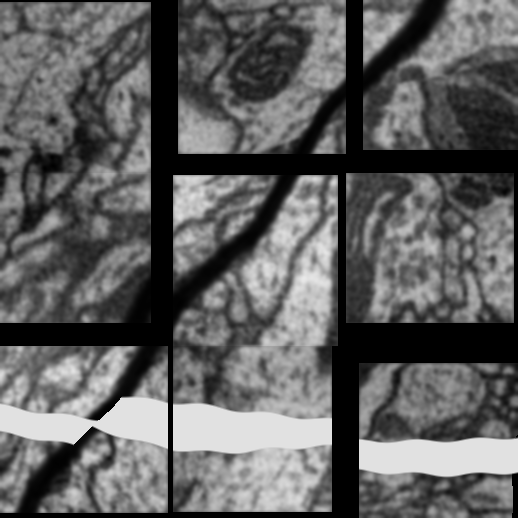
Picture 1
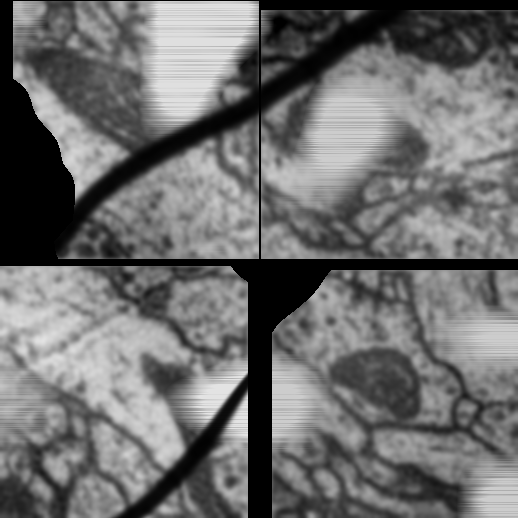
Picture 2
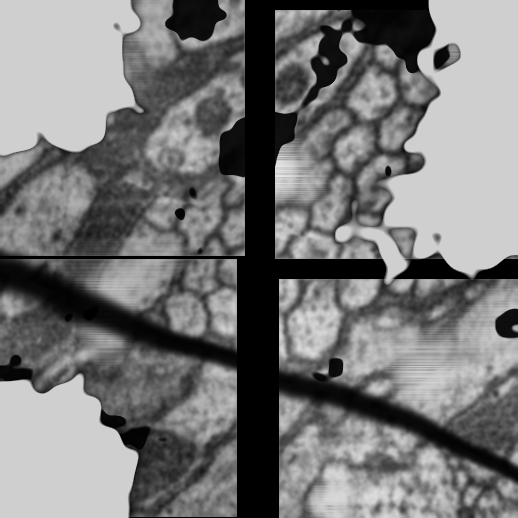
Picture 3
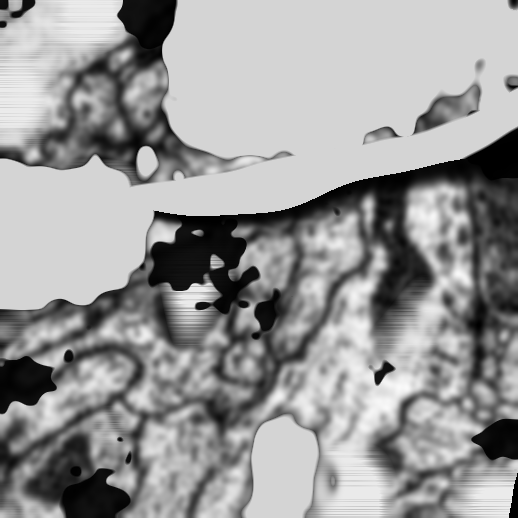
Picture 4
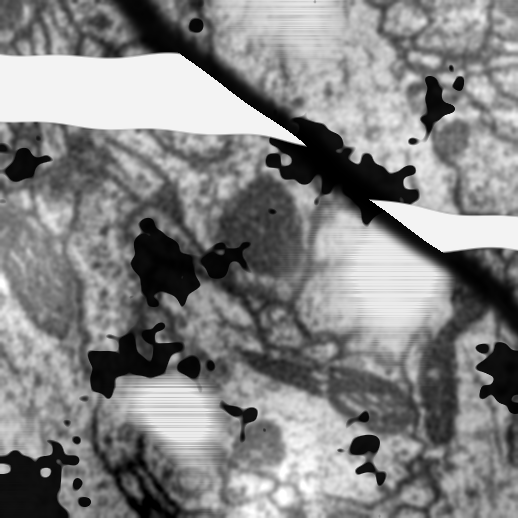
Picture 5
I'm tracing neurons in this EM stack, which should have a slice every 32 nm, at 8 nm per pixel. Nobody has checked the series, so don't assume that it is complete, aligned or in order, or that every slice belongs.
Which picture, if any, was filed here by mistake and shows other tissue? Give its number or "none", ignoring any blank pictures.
3

